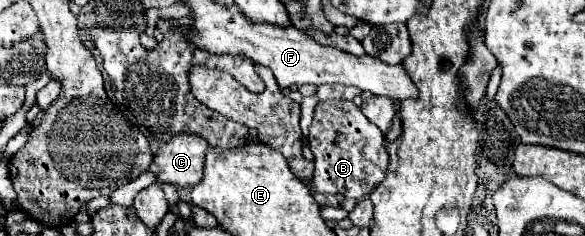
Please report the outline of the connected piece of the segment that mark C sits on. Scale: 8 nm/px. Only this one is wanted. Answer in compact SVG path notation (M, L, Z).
M179 134L155 154L149 172L157 176L159 186L173 184L179 188L193 188L203 178L203 156L207 148L203 138Z

